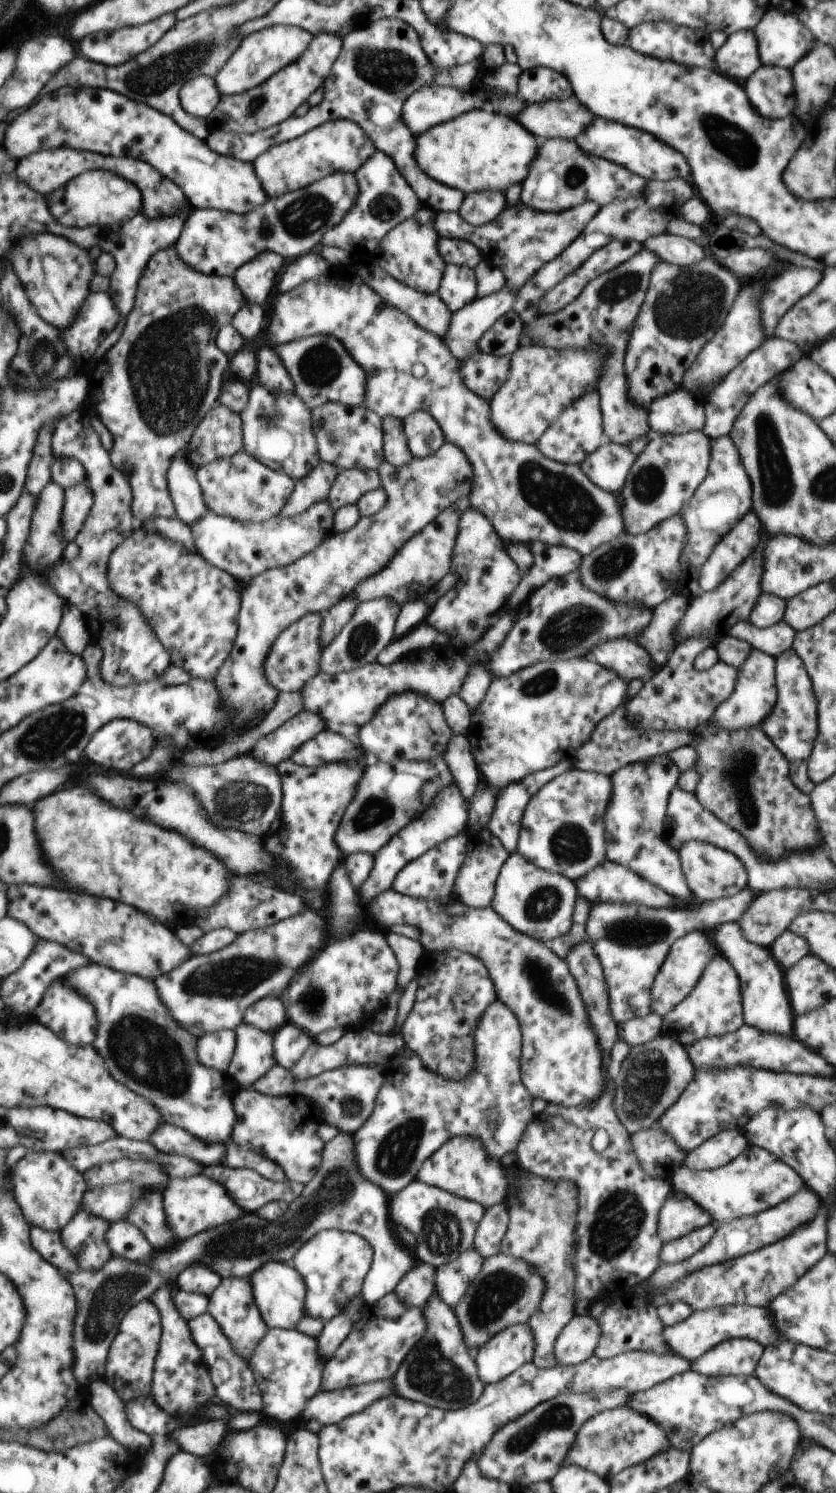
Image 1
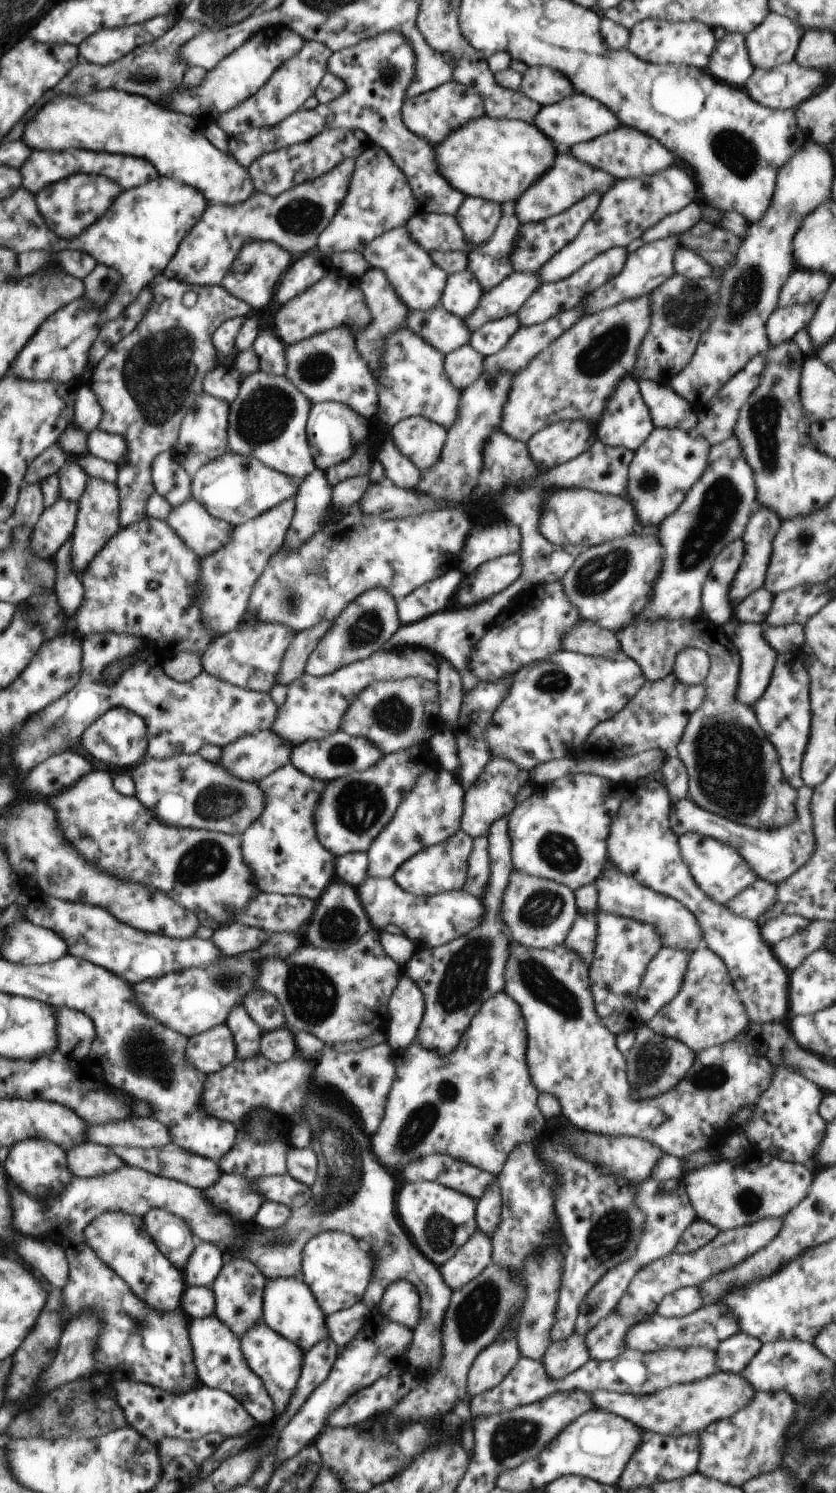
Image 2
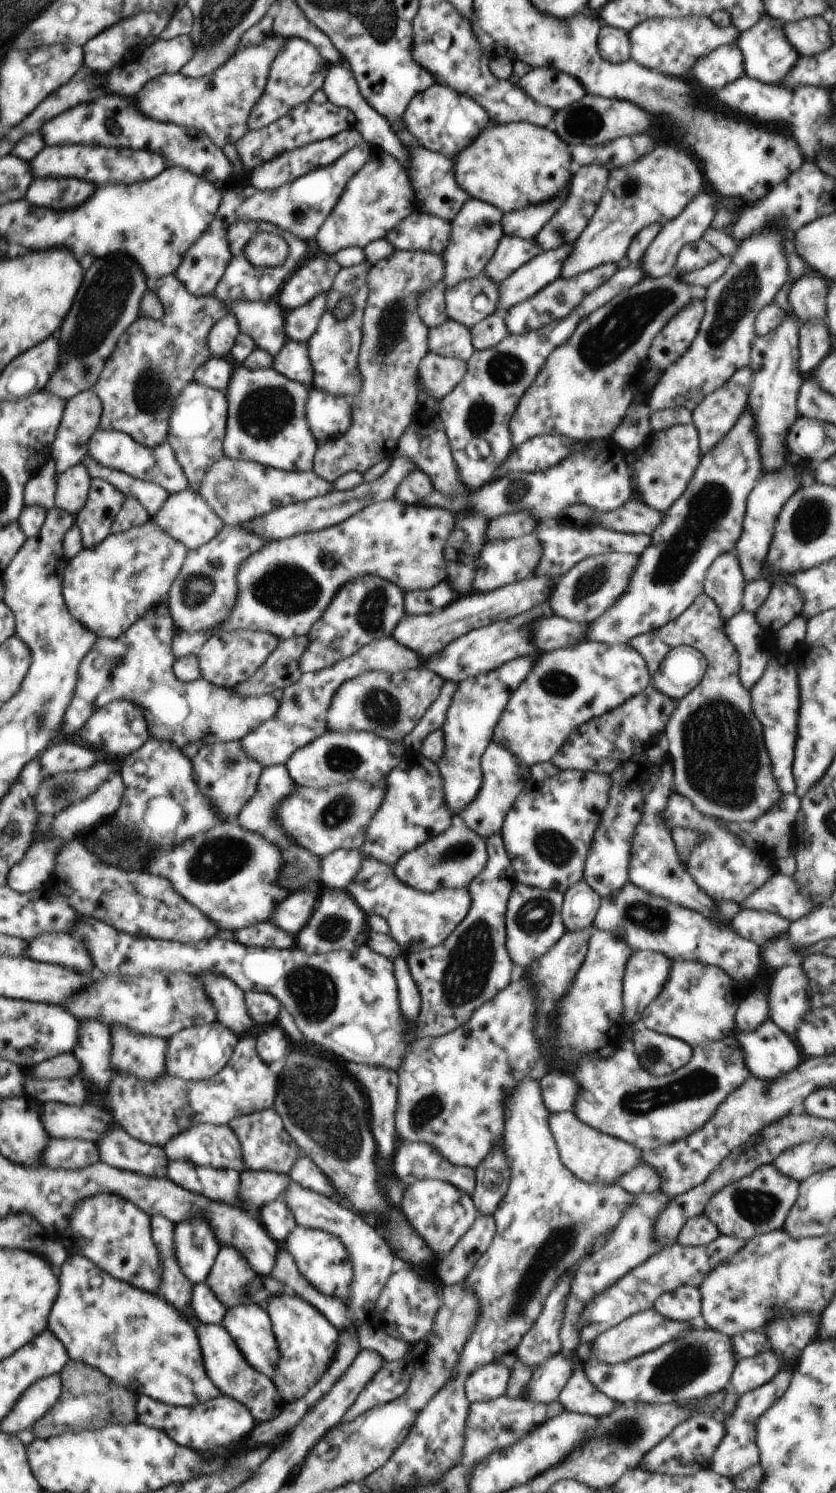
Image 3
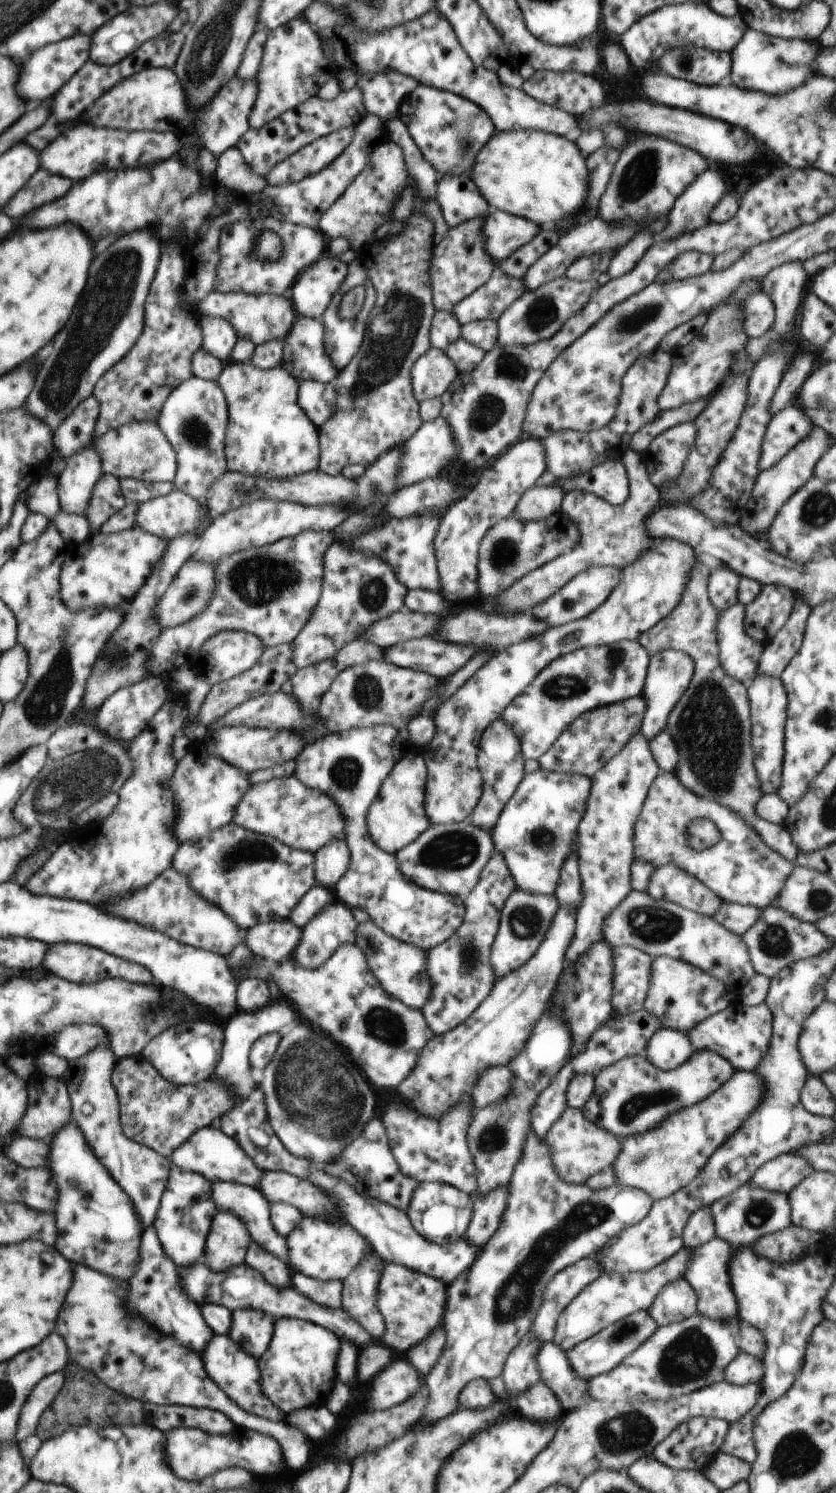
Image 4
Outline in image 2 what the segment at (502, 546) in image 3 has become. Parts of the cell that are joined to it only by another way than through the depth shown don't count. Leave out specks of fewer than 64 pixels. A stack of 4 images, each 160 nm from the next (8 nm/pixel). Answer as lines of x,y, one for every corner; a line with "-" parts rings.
519,554
501,556
483,562
470,576
464,576
460,590
455,592
454,602
460,606
474,606
506,590
508,584
516,582
521,575
523,564

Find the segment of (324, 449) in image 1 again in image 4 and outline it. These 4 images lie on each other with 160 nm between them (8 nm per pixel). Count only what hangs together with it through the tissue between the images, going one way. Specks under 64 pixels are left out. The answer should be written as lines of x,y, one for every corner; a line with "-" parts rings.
314,380
300,381
297,401
306,416
320,428
329,418
334,416
337,410
337,392
334,383
323,384

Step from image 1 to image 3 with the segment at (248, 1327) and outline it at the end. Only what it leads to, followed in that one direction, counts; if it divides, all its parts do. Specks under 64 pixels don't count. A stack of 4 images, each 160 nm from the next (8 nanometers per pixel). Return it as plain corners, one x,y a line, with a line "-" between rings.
220,1247
206,1284
228,1310
252,1304
253,1300
247,1291
257,1276
244,1255
232,1247

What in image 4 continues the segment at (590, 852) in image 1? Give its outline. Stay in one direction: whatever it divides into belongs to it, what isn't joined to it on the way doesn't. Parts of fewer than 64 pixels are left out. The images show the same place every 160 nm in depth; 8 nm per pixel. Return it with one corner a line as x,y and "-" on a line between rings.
542,768
527,773
522,779
490,832
495,850
504,857
517,888
532,894
554,895
562,865
576,848
577,830
587,809
591,786
592,779
589,776
560,770
550,772

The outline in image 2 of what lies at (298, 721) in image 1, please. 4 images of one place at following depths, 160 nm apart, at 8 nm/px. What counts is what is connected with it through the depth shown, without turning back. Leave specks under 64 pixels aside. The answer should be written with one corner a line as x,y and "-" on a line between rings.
272,729
246,735
224,748
219,765
243,781
260,782
290,762
294,746

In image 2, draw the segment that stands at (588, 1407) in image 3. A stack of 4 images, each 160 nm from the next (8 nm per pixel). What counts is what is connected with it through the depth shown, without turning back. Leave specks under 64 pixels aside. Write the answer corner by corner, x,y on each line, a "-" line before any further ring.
722,1371
712,1374
708,1378
690,1384
670,1386
656,1394
648,1396
634,1396
633,1394
620,1394
612,1391
588,1393
594,1402
594,1409
603,1410
610,1414
625,1418
645,1431
660,1433
666,1436
694,1436
700,1434
708,1425
718,1420
734,1416
742,1410
755,1390
746,1384
740,1374

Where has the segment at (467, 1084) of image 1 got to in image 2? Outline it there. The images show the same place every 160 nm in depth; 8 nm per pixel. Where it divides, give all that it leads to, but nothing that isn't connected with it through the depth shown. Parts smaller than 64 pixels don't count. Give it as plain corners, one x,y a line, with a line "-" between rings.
499,992
491,996
472,1017
470,1026
463,1034
456,1050
449,1055
439,1055
436,1051
426,1050
416,1040
412,1041
402,1054
394,1055
393,1062
396,1067
395,1077
387,1094
385,1102
385,1111
381,1120
381,1126
378,1126
376,1132
371,1134
371,1151
375,1159
394,1176
400,1174
400,1170
410,1164
417,1158
422,1158
431,1154
450,1155
453,1159
467,1162
472,1166
478,1167
483,1171
497,1175
504,1166
508,1155
522,1143
532,1143
538,1140
546,1130
546,1118
541,1113
537,1105
538,1090
530,1082
528,1066
526,1066
526,1026
524,1026
524,1017
521,1013
518,1003
515,1003
506,993

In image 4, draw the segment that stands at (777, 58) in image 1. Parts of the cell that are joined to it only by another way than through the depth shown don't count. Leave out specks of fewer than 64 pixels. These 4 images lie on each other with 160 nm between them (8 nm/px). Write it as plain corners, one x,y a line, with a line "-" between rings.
747,27
740,42
731,50
732,70
728,81
743,89
781,95
800,86
812,72
820,44
810,40
775,37

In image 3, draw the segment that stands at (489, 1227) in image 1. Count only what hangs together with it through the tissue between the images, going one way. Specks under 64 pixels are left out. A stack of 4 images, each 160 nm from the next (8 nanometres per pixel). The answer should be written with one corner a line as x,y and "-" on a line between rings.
502,1141
475,1168
475,1173
476,1186
471,1197
480,1215
492,1217
505,1197
511,1177

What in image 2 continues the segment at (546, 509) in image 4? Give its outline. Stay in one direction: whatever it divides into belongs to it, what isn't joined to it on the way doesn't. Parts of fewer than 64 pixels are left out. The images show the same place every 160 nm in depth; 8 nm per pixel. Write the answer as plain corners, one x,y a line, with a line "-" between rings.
500,519
490,526
478,524
480,528
470,530
463,546
459,566
462,574
474,572
483,562
506,554
518,554
521,549
521,532
514,523

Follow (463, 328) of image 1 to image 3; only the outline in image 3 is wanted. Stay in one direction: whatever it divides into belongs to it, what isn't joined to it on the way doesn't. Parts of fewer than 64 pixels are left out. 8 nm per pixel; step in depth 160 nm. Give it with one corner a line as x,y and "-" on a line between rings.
571,243
541,252
499,283
498,312
504,314
560,277
561,266
572,249

